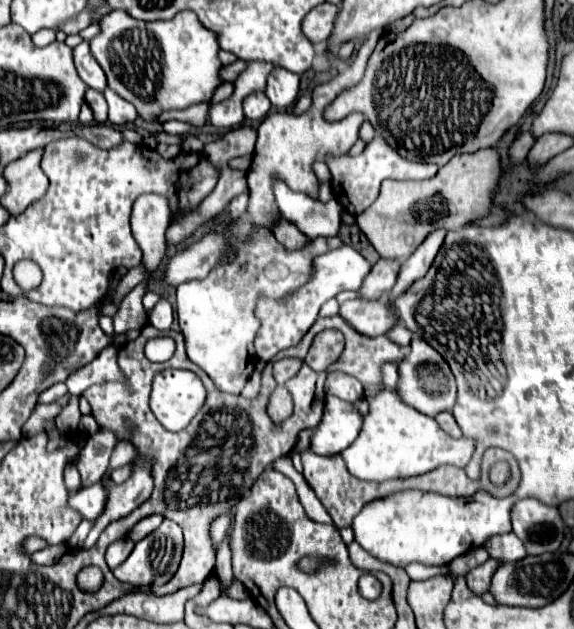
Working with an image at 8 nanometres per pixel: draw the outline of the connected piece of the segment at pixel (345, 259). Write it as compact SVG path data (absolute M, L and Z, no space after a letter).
M344 245L336 251L320 255L314 261L314 277L298 293L294 293L286 305L278 305L276 301L270 301L270 299L260 299L258 307L256 307L256 315L260 317L262 325L260 325L260 331L254 341L256 357L270 361L278 351L284 351L288 347L298 345L298 341L306 335L306 331L318 319L320 307L328 299L336 297L340 291L360 291L370 269L372 269L372 265L354 247Z

